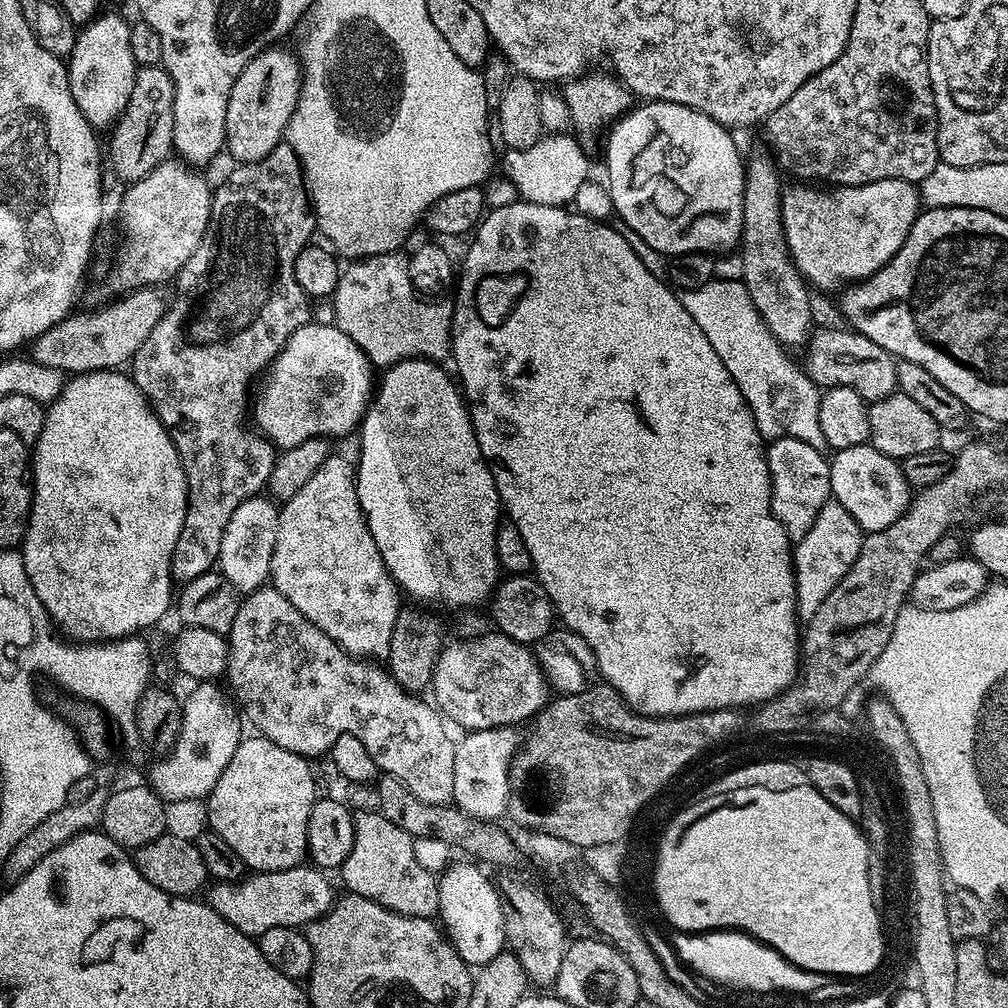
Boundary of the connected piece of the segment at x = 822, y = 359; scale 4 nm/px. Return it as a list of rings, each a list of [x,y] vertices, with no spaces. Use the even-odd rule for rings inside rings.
[[[816,328],[806,344],[802,368],[821,390],[853,388],[863,400],[869,402],[886,398],[896,387],[896,357],[878,342],[870,342],[861,332],[840,329]]]

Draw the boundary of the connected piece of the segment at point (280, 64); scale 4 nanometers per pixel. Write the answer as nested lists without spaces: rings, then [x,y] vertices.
[[[284,46],[266,48],[257,54],[244,67],[242,74],[238,74],[238,78],[228,95],[226,118],[224,119],[224,148],[240,164],[253,164],[266,158],[266,154],[273,152],[285,139],[298,95],[298,64],[293,53],[291,56],[286,49],[280,47]]]

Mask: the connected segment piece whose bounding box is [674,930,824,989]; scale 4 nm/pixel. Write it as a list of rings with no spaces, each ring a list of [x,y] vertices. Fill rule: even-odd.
[[[674,930],[680,938],[680,948],[684,948],[685,965],[693,964],[706,979],[719,983],[721,980],[736,981],[736,984],[752,985],[752,988],[773,988],[786,986],[793,989],[808,989],[821,985],[822,976],[794,972],[788,964],[784,964],[772,952],[756,946],[754,942],[740,936],[708,936],[694,938],[692,930]]]

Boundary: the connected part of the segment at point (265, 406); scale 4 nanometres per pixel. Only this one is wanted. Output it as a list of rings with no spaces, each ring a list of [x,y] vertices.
[[[309,322],[302,325],[284,343],[284,348],[267,369],[264,380],[264,396],[256,400],[255,427],[266,437],[269,444],[285,450],[298,446],[312,437],[333,438],[348,436],[357,431],[364,412],[374,399],[374,366],[368,356],[335,323]]]

